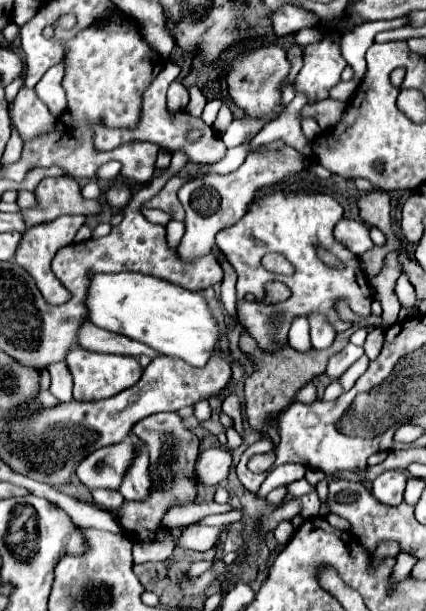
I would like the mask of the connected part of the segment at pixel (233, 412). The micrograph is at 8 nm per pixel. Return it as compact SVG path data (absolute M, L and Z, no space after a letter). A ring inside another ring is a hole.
M234 394L229 395L222 404L222 411L234 421L234 428L242 437L244 434L243 418L241 414L240 400Z

